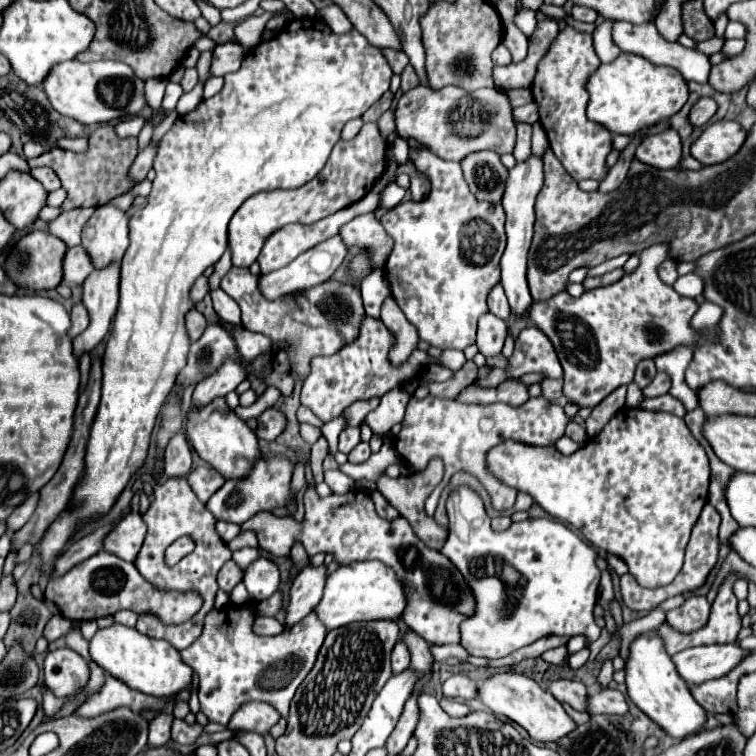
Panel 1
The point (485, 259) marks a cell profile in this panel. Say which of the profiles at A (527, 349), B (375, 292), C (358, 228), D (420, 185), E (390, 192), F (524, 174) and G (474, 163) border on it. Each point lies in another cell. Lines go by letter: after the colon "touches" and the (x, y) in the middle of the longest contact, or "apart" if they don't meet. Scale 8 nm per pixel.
A: apart
B: touches (387, 281)
C: touches (391, 237)
D: touches (426, 176)
E: touches (396, 205)
F: touches (506, 239)
G: touches (470, 189)

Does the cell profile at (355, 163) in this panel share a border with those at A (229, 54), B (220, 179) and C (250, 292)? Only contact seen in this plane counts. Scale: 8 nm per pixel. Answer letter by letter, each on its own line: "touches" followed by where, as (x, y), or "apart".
A: apart
B: touches (276, 189)
C: touches (239, 267)

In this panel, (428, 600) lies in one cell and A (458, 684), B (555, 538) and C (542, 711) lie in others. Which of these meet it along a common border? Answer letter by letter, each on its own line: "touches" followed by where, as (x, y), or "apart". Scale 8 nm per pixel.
A: apart
B: touches (466, 584)
C: apart

